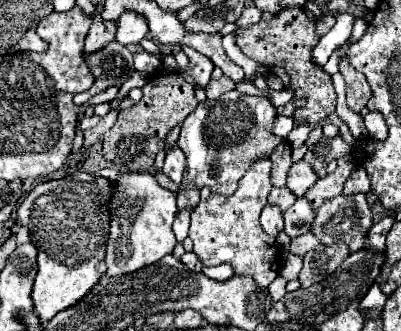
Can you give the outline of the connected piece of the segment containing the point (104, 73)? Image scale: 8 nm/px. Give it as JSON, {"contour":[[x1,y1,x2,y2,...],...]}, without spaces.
{"contour":[[116,41,108,43,108,47,100,49,96,55,86,55,86,63,94,73,96,81,88,91,76,95,74,99,76,105,86,103,90,97,106,91,112,85,122,85,136,71,130,49,126,49]]}

